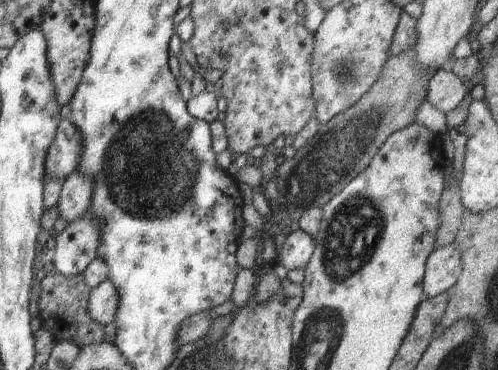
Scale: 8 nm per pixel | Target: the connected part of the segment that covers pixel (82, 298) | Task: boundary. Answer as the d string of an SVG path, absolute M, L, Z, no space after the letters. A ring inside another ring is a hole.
M54 268L41 280L40 290L38 298L39 323L44 331L51 334L52 340L56 344L66 342L67 339L70 341L71 338L73 339L72 343L76 343L80 348L105 342L106 327L96 323L88 315L90 287L84 283L82 275L64 277Z

